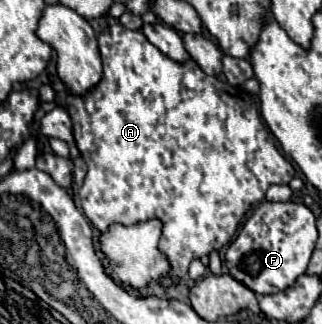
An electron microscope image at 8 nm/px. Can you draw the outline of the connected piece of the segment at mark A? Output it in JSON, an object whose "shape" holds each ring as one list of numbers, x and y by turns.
{"shape":[[113,23,113,25,105,27,99,33,97,41,99,41,99,53,101,53,101,61,103,61,103,77,101,77,101,81,91,91,87,91,85,95,67,93,67,111,69,111,71,119,73,119,73,135,75,135,79,151,81,151,81,157,87,163,87,177,85,177,85,183,81,185,81,189,79,189,79,201,81,201,85,217,99,231,105,231,105,227,109,227,109,223,133,225,137,221,159,217,163,221,163,235,161,235,161,241,159,241,159,251,171,261,171,273,167,277,163,277,159,283,169,287,169,285,173,285,175,277,177,279,185,279,187,277,187,267,189,267,189,263,193,259,209,255,211,251,221,249,223,245,227,245,233,239,233,235,235,235,243,215,249,211,249,207,253,207,265,199,265,191,267,191,267,187,271,183,287,185,293,179,295,169,279,153,279,149,273,145,275,139,269,133,269,129,265,127,265,123,263,123,263,119,259,115,257,103,253,101,253,97,245,89,233,87,227,81,221,81,217,77,205,75,201,71,201,67,193,59,189,59,185,63,173,61,171,57,163,55,155,45,151,45,141,31,129,31,123,25,119,25,119,23]]}

